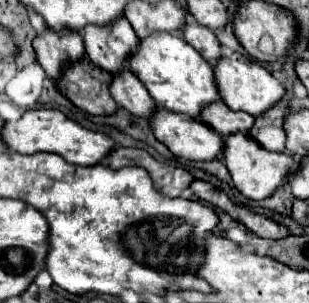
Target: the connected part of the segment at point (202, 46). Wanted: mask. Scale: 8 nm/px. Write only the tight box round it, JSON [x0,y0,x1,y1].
[182,26,222,64]

